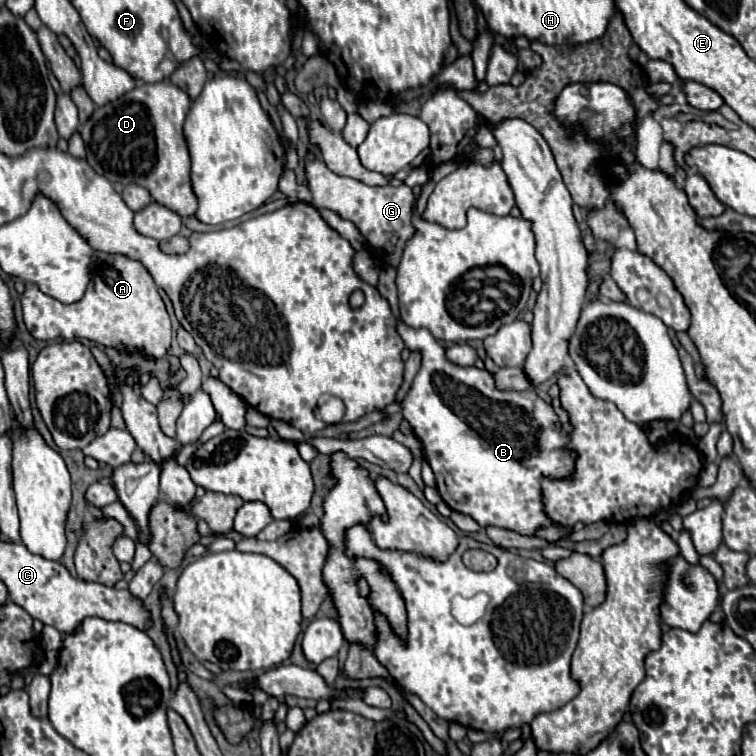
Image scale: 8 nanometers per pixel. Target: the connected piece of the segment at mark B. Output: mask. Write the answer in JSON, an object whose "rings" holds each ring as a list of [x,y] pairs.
{"rings":[[[400,321],[400,323],[396,325],[396,331],[398,331],[398,335],[402,337],[402,341],[406,343],[406,347],[408,347],[410,351],[420,351],[420,353],[422,353],[422,367],[420,367],[414,383],[412,383],[410,393],[408,393],[408,395],[404,397],[404,401],[402,401],[402,407],[404,407],[402,415],[404,415],[404,419],[412,425],[416,437],[418,437],[418,439],[422,441],[422,445],[424,445],[426,459],[430,461],[432,471],[434,471],[434,475],[436,475],[436,489],[438,489],[440,497],[446,501],[446,505],[448,505],[450,509],[454,509],[454,511],[460,511],[460,513],[470,515],[470,517],[476,519],[482,527],[488,527],[488,525],[506,527],[506,529],[512,529],[512,531],[516,531],[516,533],[520,533],[520,535],[534,535],[534,531],[536,531],[538,527],[550,527],[552,521],[546,517],[544,507],[542,507],[542,493],[540,493],[540,481],[538,481],[538,477],[542,477],[542,475],[546,475],[546,477],[566,477],[566,475],[570,475],[570,473],[574,471],[574,457],[576,457],[572,451],[566,451],[566,449],[564,449],[564,445],[568,443],[570,437],[568,437],[568,433],[564,433],[564,431],[560,429],[560,423],[558,423],[558,417],[556,417],[552,405],[546,403],[546,401],[542,401],[542,399],[534,393],[534,389],[530,389],[530,391],[520,391],[520,393],[518,393],[518,391],[500,391],[500,389],[496,389],[494,377],[492,377],[486,369],[478,369],[478,367],[458,367],[458,365],[450,363],[450,361],[446,359],[446,355],[444,355],[444,347],[432,337],[432,333],[430,333],[428,329],[414,329],[414,327],[408,327],[408,325],[404,325],[404,323]]]}

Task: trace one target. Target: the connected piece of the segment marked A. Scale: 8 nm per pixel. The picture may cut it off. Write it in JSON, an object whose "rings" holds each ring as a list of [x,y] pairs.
{"rings":[[[94,251],[94,259],[90,263],[90,283],[86,287],[84,297],[76,303],[64,305],[58,299],[44,295],[34,283],[26,283],[26,291],[22,293],[22,313],[24,313],[24,323],[30,331],[30,335],[34,339],[42,339],[42,341],[58,339],[58,337],[64,341],[72,341],[72,339],[80,337],[80,339],[96,341],[104,347],[118,347],[120,351],[128,351],[128,353],[144,351],[156,359],[166,355],[166,351],[170,349],[170,339],[172,339],[170,317],[168,317],[162,297],[158,295],[154,279],[150,277],[148,269],[140,261],[134,261],[134,259],[122,257],[122,255],[114,255],[114,253]]]}

